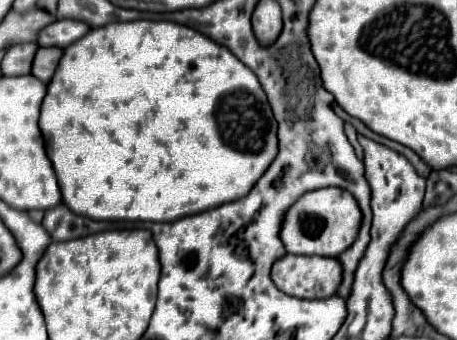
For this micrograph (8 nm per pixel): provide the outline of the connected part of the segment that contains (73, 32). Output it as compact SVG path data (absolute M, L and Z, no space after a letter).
M61 19L55 21L51 25L47 25L41 33L39 33L39 47L69 47L71 43L75 43L77 39L81 39L83 35L87 35L87 31L91 31L91 27L87 27L87 23L79 23L75 19Z

